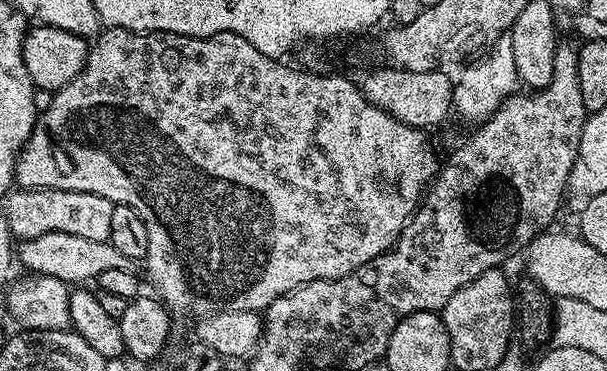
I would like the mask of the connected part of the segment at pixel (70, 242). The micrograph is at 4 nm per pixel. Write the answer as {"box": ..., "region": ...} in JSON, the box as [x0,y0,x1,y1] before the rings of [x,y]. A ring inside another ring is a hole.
{"box":[17,232,136,284],"region":[[[49,232],[36,238],[28,238],[18,247],[17,258],[23,261],[24,266],[32,270],[30,273],[44,278],[56,278],[65,284],[87,284],[87,281],[97,280],[101,272],[110,272],[113,268],[122,270],[135,270],[136,259],[129,256],[121,256],[117,248],[113,248],[110,240],[98,242],[97,240],[85,240],[81,236],[73,236],[63,232]]]}

